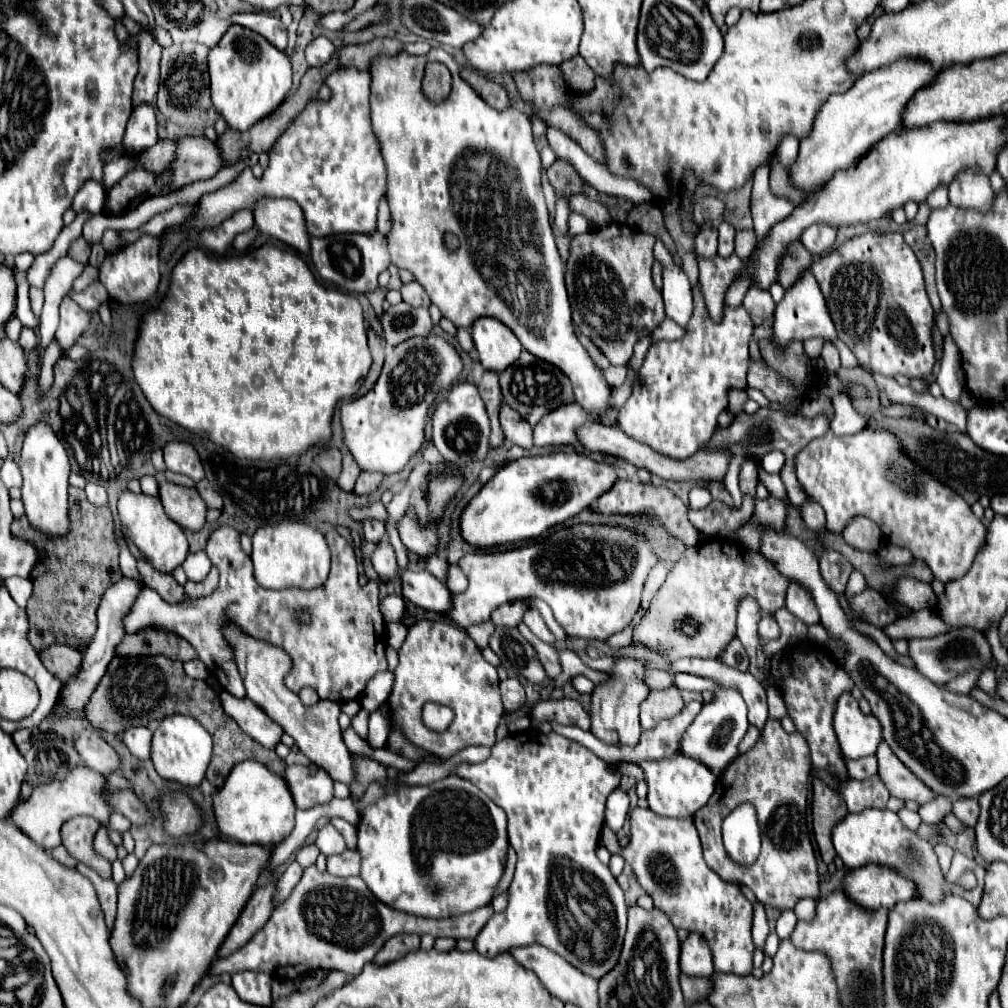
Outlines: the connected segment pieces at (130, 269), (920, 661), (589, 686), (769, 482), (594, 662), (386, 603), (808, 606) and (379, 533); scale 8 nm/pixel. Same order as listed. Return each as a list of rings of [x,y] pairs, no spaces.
[[[141,236],[137,242],[109,254],[99,268],[99,280],[107,288],[109,296],[131,304],[131,302],[145,302],[157,292],[159,284],[159,240],[151,236]]]
[[[973,628],[953,630],[949,634],[935,636],[929,640],[911,638],[907,656],[913,660],[915,668],[935,684],[947,684],[949,680],[953,680],[957,674],[965,672],[967,668],[985,668],[993,660],[991,648],[989,648],[983,632],[977,632]]]
[[[577,676],[577,678],[573,678],[571,686],[573,686],[579,694],[591,694],[595,689],[596,684],[587,678],[583,678],[583,676]]]
[[[757,466],[759,480],[766,486],[769,494],[775,498],[785,501],[788,497],[785,486],[778,474],[768,474],[762,466]]]
[[[578,651],[577,655],[580,657],[582,662],[595,670],[599,671],[609,671],[615,664],[615,658],[612,656],[604,656],[599,659],[592,659],[583,651]]]
[[[389,594],[381,600],[381,614],[385,622],[399,622],[407,610],[405,598],[399,594]]]
[[[791,582],[789,590],[787,590],[787,598],[785,598],[785,608],[799,618],[801,622],[805,622],[807,626],[817,624],[819,622],[819,612],[813,604],[813,598],[809,596],[809,592],[805,592],[799,584]]]
[[[363,520],[363,536],[367,542],[379,542],[385,538],[385,524],[381,520]]]

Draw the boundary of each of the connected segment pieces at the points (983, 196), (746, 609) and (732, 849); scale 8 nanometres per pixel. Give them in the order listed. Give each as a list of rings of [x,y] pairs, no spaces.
[[[971,170],[963,172],[955,182],[949,186],[949,202],[957,208],[975,208],[975,210],[987,210],[995,198],[995,192],[991,190],[989,178],[973,174]]]
[[[745,596],[743,600],[739,600],[739,606],[737,606],[737,638],[743,642],[749,658],[751,658],[749,672],[755,678],[759,678],[763,682],[763,686],[767,686],[765,674],[763,674],[765,656],[761,652],[759,634],[757,634],[759,620],[761,620],[761,608],[759,608],[757,600],[751,596]]]
[[[749,804],[737,806],[723,822],[725,850],[729,858],[741,866],[751,866],[761,850],[759,826],[755,808]]]

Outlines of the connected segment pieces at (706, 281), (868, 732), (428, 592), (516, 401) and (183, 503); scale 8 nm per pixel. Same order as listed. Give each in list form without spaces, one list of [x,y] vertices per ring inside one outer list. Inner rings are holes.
[[[733,254],[727,260],[721,256],[713,256],[713,258],[697,258],[697,262],[709,314],[715,320],[719,320],[725,292],[743,272],[743,260],[739,260],[739,256]]]
[[[849,692],[837,700],[833,722],[845,758],[875,754],[881,742],[881,724],[875,716],[861,714],[857,700]]]
[[[407,568],[399,580],[401,580],[401,592],[411,604],[437,614],[445,612],[451,606],[449,588],[433,574],[429,574],[425,568],[419,570]]]
[[[521,352],[521,358],[501,374],[501,394],[503,400],[507,400],[507,404],[511,404],[531,426],[535,426],[549,410],[561,404],[575,402],[573,388],[567,376],[563,376],[555,366],[537,360],[527,352]]]
[[[163,480],[159,482],[159,500],[165,508],[165,514],[181,528],[189,528],[189,530],[203,528],[207,506],[197,494],[197,490]]]

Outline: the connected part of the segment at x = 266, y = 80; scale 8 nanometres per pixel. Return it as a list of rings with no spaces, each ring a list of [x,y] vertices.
[[[229,26],[215,48],[209,50],[211,102],[227,126],[245,132],[259,120],[267,118],[287,98],[291,90],[291,62],[257,32],[243,26]]]

